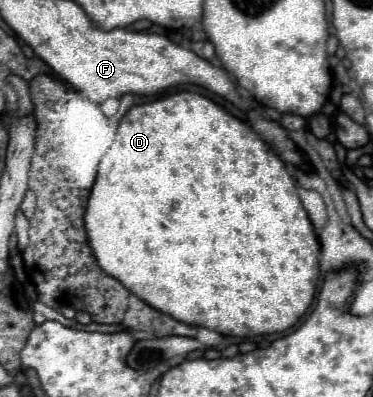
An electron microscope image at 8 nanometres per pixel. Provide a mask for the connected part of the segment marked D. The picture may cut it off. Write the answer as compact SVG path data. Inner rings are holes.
M181 90L181 92L175 92L175 94L165 94L165 95L162 95L162 96L160 96L160 97L158 97L158 98L155 98L155 99L152 99L152 100L151 100L151 101L149 101L149 102L145 102L145 104L135 104L135 106L131 106L131 108L129 108L129 110L125 110L125 113L126 113L126 111L127 111L127 114L125 114L125 116L117 116L117 114L119 114L119 111L117 111L117 113L116 113L116 121L115 121L115 119L114 119L114 120L112 120L112 122L109 122L109 126L111 126L111 130L113 130L113 132L114 132L114 129L117 129L117 134L115 134L115 142L113 142L113 146L111 146L111 148L109 148L109 150L107 150L107 154L105 154L105 156L103 156L103 160L101 160L101 164L99 164L99 172L97 172L97 180L95 180L95 183L94 183L94 185L93 185L93 187L92 187L92 190L91 190L91 194L89 194L89 202L87 202L87 210L85 210L85 232L87 232L87 242L89 242L89 246L91 246L91 250L93 250L93 254L95 254L95 258L97 258L97 264L99 264L99 266L101 266L101 268L103 268L103 270L105 270L105 272L107 272L107 274L109 274L109 276L113 276L113 278L117 278L117 280L119 280L119 282L121 282L121 284L123 284L123 286L125 286L125 288L127 288L127 290L131 290L131 292L133 292L133 294L137 294L137 296L139 296L139 298L141 298L141 300L143 300L143 302L147 302L147 304L149 304L149 306L153 306L153 308L155 308L155 310L161 310L161 312L165 312L165 314L171 314L171 316L173 316L173 318L177 318L177 320L181 320L181 322L185 322L185 324L191 324L191 326L205 326L205 328L211 328L211 330L215 330L215 332L219 332L219 334L227 334L227 336L243 336L243 338L245 338L245 336L259 336L259 334L275 334L275 332L285 332L285 330L289 330L289 329L291 329L291 326L295 326L295 324L297 324L297 322L298 322L298 321L299 321L299 320L300 320L300 318L301 318L301 316L303 316L303 315L304 315L304 314L305 314L305 313L306 313L306 312L307 312L307 308L309 308L309 306L311 306L311 302L313 302L313 296L315 296L315 288L317 288L317 284L315 284L315 282L317 282L317 280L319 280L319 242L317 242L317 236L315 236L315 228L313 228L313 224L311 224L311 220L309 220L309 216L307 216L307 212L305 212L305 208L303 208L303 204L301 204L301 200L299 200L299 194L295 194L295 192L297 192L297 184L295 184L295 180L293 180L293 178L291 178L291 174L289 174L289 172L287 172L287 166L285 166L285 162L283 162L283 160L281 160L281 156L279 156L279 154L277 154L277 152L275 152L275 150L273 150L273 146L269 146L269 144L267 144L267 142L265 142L265 140L261 140L261 136L259 136L259 134L257 134L257 132L255 132L255 130L253 130L253 128L251 128L251 126L249 126L249 124L247 124L247 122L243 122L243 120L239 120L239 118L235 118L235 116L233 116L233 114L229 114L229 112L227 112L227 110L225 110L225 108L221 108L221 106L219 106L219 104L215 104L215 102L213 102L213 100L211 100L211 98L207 98L207 96L203 96L203 95L201 95L201 94L197 94L197 92L189 92L189 90Z

